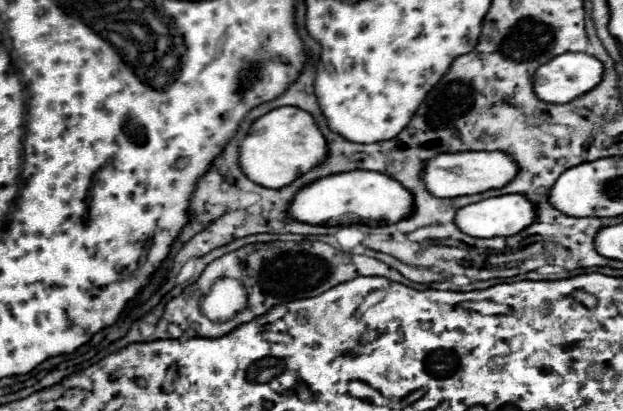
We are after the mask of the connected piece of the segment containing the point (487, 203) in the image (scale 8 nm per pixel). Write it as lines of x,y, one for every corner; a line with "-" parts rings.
504,194
480,200
476,204
468,204
460,208
454,216
454,224
468,236
474,238
494,238
494,236
512,236
522,232
526,226
534,222
534,204
530,204
524,196

